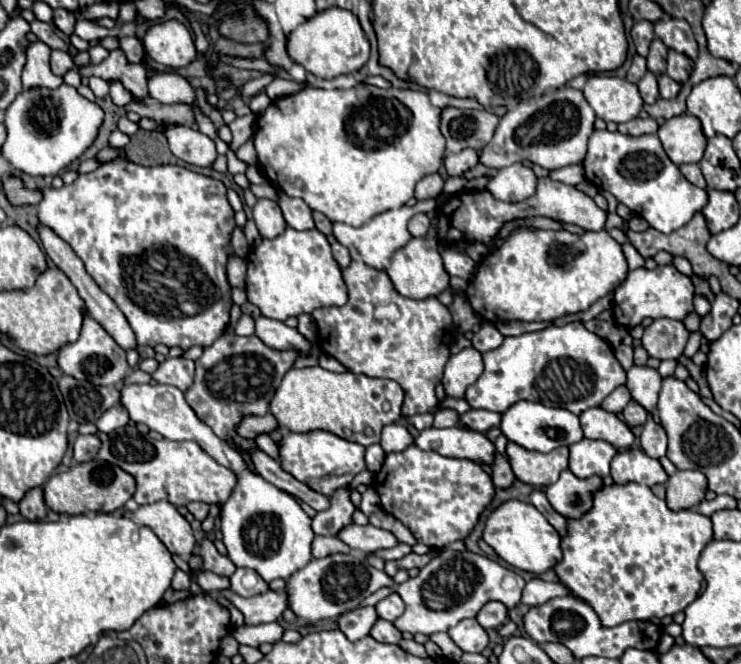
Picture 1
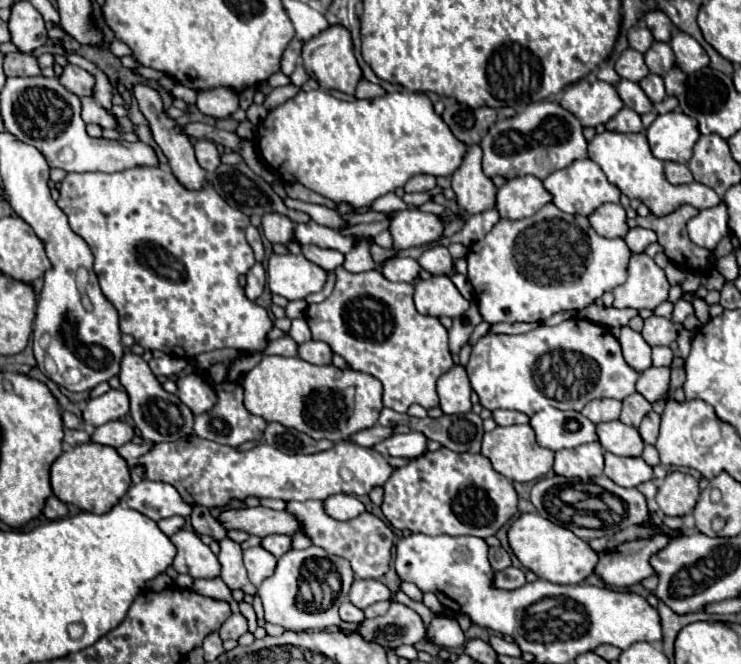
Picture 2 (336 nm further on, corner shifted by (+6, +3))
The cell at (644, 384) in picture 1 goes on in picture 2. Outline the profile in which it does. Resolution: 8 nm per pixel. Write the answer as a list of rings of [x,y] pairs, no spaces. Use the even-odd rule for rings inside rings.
[[[621,327],[619,343],[623,347],[623,357],[625,357],[627,365],[633,367],[637,373],[641,373],[653,365],[651,347],[645,343],[641,333],[637,333],[629,327]]]

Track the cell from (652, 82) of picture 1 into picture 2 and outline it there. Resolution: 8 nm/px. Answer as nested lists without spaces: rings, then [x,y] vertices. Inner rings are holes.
[[[621,79],[619,85],[617,85],[617,93],[619,93],[619,97],[623,99],[623,103],[625,103],[627,107],[635,109],[639,115],[653,111],[653,103],[651,103],[651,99],[645,95],[645,91],[639,87],[639,83]]]

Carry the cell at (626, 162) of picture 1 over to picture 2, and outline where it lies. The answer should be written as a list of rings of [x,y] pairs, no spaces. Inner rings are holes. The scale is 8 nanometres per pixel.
[[[613,131],[597,133],[589,141],[589,159],[603,169],[611,185],[615,185],[629,199],[639,199],[641,203],[645,203],[655,217],[665,217],[677,211],[681,205],[693,205],[695,209],[701,211],[721,203],[721,197],[703,183],[695,181],[689,185],[671,185],[665,177],[663,161],[651,155],[647,137],[643,133],[613,133]]]

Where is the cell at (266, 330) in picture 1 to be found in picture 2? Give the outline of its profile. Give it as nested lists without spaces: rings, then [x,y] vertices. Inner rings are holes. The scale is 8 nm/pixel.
[[[305,341],[297,347],[297,355],[307,361],[307,363],[315,363],[315,365],[327,365],[331,363],[331,349],[327,349],[327,345],[323,345],[321,341]]]

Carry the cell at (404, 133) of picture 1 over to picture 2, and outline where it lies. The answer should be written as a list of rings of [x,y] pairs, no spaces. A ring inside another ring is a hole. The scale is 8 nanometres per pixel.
[[[301,91],[293,99],[269,111],[267,119],[257,127],[257,147],[271,171],[285,183],[297,181],[307,189],[353,207],[369,207],[375,199],[403,187],[413,175],[451,175],[463,159],[467,147],[455,139],[445,121],[433,111],[433,103],[423,93],[387,93],[363,101],[339,101],[327,91]]]

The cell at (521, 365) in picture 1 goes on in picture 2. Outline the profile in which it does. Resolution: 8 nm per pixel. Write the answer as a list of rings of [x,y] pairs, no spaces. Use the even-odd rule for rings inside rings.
[[[569,319],[555,327],[539,325],[537,329],[523,335],[485,335],[481,337],[469,357],[467,375],[471,381],[471,389],[479,395],[479,403],[489,409],[513,409],[525,415],[533,415],[539,409],[555,407],[555,409],[575,409],[581,411],[593,399],[613,397],[625,399],[635,393],[635,381],[639,373],[635,373],[621,355],[619,341],[611,335],[609,329],[599,327],[587,319]]]

